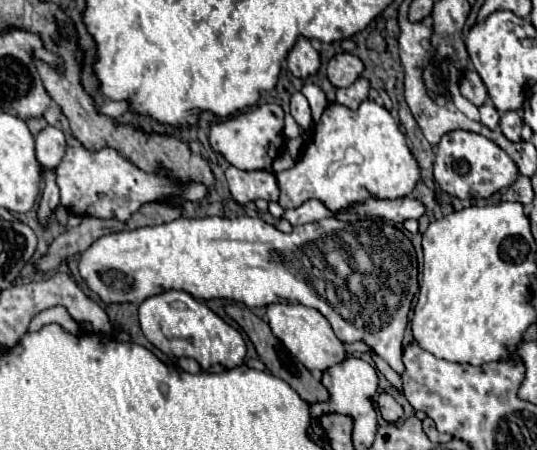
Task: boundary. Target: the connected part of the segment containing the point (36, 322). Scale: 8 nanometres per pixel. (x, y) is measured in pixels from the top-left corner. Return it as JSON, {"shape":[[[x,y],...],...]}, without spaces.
{"shape":[[[56,305],[56,307],[52,307],[52,309],[46,309],[46,311],[38,313],[38,315],[32,319],[28,331],[38,331],[42,325],[48,325],[48,323],[58,323],[58,325],[62,325],[66,331],[70,331],[70,333],[74,333],[74,335],[80,331],[80,323],[74,321],[74,319],[70,317],[70,313],[66,311],[66,307],[62,307],[62,305]]]}

